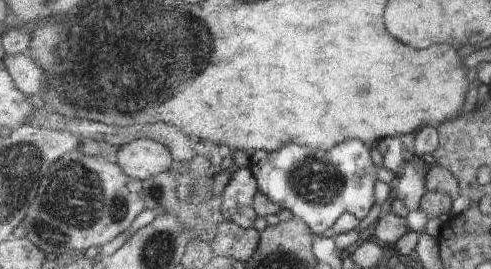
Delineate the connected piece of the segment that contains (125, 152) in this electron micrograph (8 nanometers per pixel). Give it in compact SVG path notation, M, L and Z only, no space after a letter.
M145 137L121 146L115 160L129 176L144 181L171 171L176 158L165 143Z

